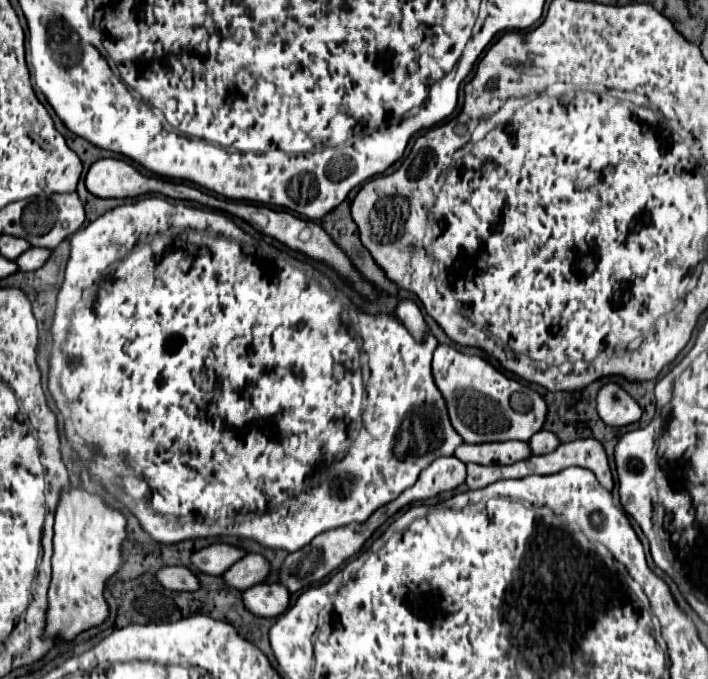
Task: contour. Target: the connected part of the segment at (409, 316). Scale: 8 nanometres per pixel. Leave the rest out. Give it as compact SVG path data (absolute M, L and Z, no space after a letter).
M409 298L399 300L399 304L395 308L395 314L409 330L415 330L415 334L423 334L423 330L427 330L427 324L421 316L421 310L413 300L409 300Z

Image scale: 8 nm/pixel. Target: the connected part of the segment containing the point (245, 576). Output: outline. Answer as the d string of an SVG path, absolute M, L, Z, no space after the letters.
M247 554L237 560L227 572L223 572L223 580L227 586L237 590L247 590L265 580L269 574L269 564L259 554Z

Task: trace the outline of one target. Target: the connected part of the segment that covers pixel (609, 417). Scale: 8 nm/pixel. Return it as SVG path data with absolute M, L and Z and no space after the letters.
M607 382L597 394L597 414L609 426L627 426L641 418L641 408L617 382Z

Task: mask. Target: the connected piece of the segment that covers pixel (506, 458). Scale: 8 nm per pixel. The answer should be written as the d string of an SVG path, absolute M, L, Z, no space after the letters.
M507 440L507 442L485 442L485 444L461 444L455 450L461 462L475 464L511 464L531 456L527 442Z

